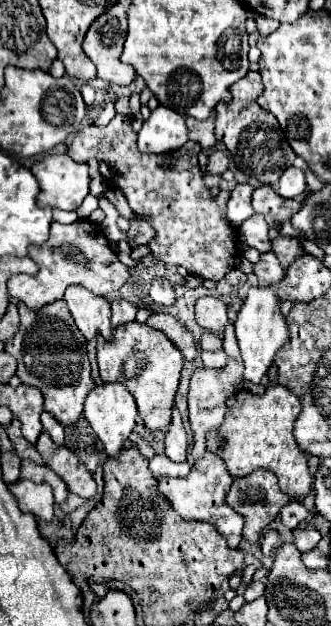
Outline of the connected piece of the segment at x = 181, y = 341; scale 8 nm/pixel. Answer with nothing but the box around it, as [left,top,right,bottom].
[147,312,197,360]

